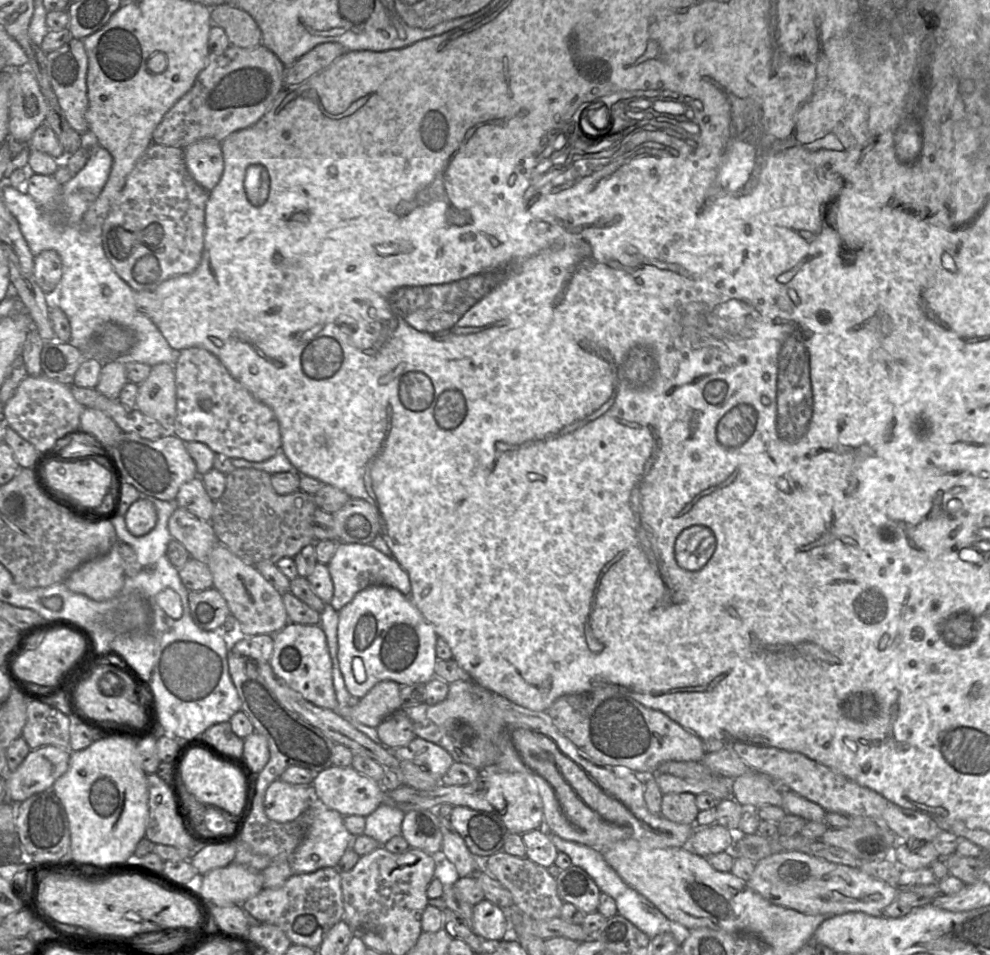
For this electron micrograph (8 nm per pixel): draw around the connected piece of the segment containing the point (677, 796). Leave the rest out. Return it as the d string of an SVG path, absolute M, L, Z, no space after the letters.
M668 793L662 796L660 814L672 822L694 825L699 811L693 793Z

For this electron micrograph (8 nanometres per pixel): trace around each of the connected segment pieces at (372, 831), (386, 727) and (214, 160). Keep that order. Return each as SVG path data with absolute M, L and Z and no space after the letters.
M381 804L374 812L366 816L364 835L374 838L380 846L390 839L401 835L405 812Z
M404 708L389 715L376 729L382 745L388 749L405 747L417 737Z
M205 138L188 145L183 150L190 175L206 191L212 191L224 170L221 143L212 138Z

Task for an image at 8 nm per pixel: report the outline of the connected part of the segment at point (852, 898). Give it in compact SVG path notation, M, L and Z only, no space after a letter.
M782 851L758 861L753 875L746 883L770 903L805 915L835 916L862 912L879 917L898 896L895 887L858 868L832 863L798 851Z

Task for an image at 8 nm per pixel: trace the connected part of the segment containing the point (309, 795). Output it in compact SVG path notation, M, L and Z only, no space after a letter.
M277 779L267 788L264 809L271 820L287 823L299 818L313 804L313 800L312 785L295 785Z

